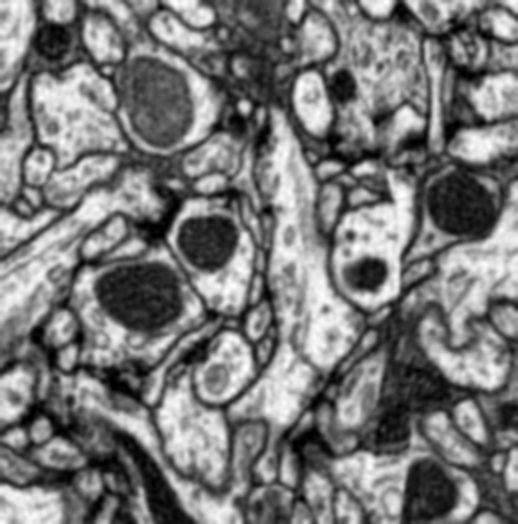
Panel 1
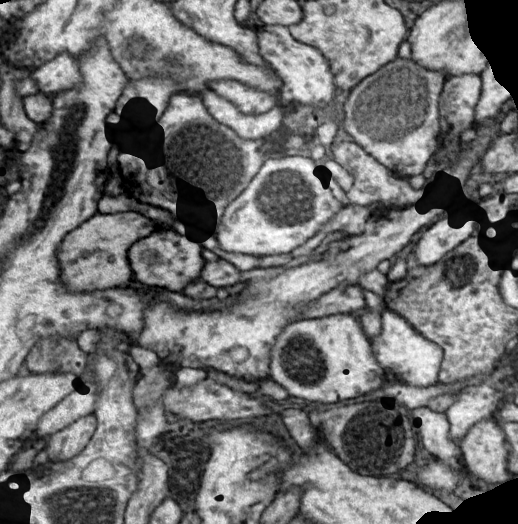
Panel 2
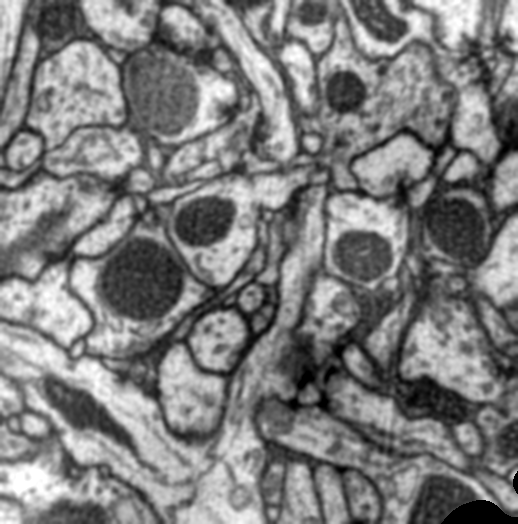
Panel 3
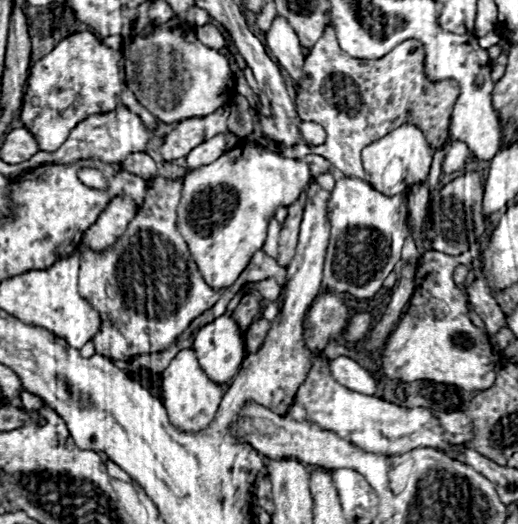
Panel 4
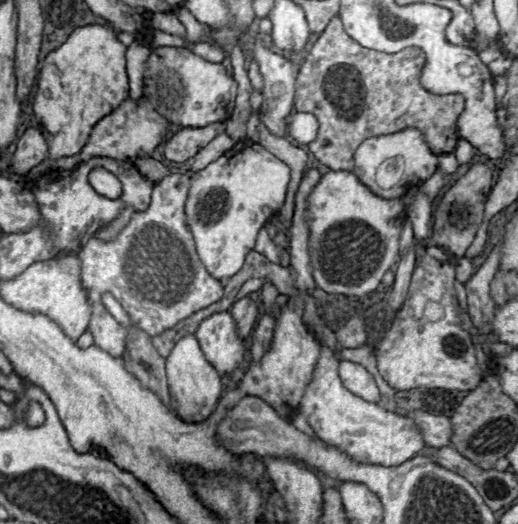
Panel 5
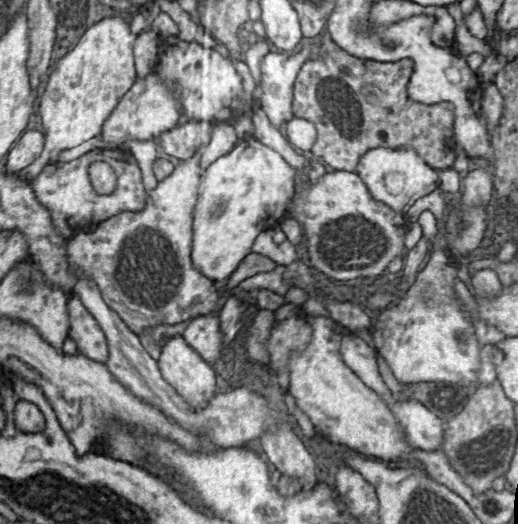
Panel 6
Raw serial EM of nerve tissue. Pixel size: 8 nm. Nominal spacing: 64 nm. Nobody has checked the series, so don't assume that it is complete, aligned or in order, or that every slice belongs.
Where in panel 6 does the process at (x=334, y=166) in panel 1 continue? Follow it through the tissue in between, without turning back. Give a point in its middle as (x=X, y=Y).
(x=241, y=199)

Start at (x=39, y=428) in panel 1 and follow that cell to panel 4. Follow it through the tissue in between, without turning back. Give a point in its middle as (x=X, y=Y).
(x=32, y=402)

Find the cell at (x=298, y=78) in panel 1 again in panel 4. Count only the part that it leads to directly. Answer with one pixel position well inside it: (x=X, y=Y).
(x=283, y=42)

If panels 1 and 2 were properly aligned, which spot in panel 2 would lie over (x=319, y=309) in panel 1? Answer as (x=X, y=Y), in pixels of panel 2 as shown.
(x=260, y=331)

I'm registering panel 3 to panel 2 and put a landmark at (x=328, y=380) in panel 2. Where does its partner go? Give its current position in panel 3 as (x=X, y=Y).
(x=389, y=243)

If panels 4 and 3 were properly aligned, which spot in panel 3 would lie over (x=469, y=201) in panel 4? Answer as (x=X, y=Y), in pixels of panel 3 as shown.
(x=471, y=210)

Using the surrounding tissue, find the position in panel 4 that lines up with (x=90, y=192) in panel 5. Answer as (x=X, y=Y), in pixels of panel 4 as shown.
(x=78, y=185)

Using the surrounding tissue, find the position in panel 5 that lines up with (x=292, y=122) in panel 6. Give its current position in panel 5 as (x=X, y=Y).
(x=291, y=118)

